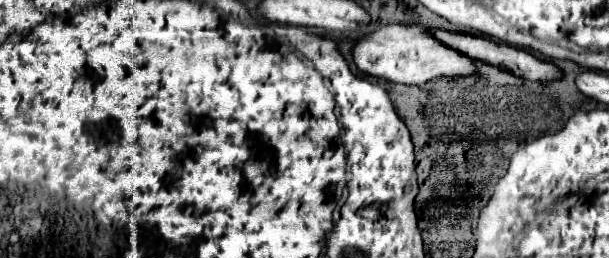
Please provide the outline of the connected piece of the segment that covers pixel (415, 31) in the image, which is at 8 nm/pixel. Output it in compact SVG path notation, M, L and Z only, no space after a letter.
M386 24L364 34L356 40L352 56L360 72L398 84L422 84L436 76L466 76L474 72L474 60L440 44L426 30L404 24Z

